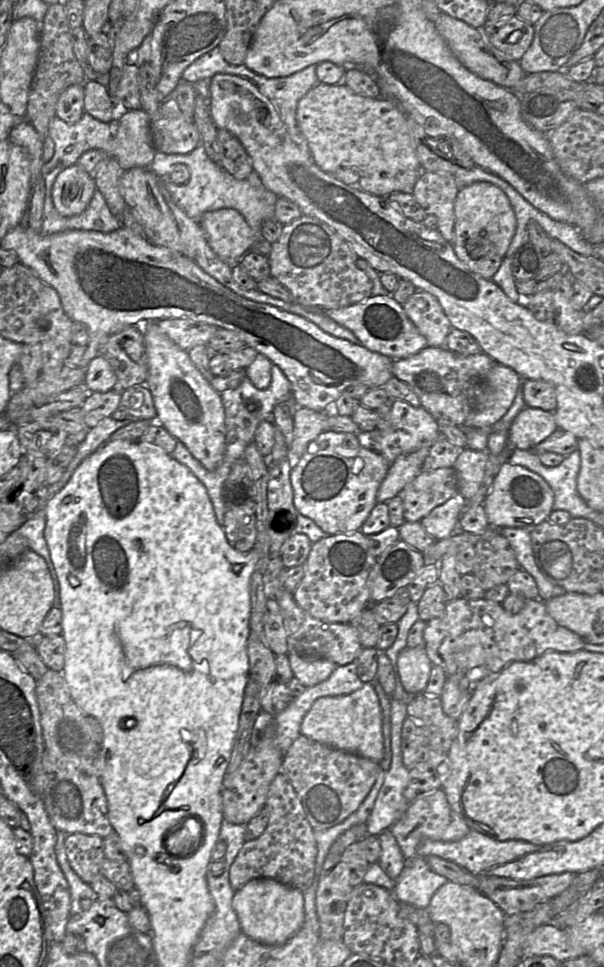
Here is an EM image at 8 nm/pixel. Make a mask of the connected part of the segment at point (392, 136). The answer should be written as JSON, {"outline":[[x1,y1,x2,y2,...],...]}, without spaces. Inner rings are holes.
{"outline":[[318,82,308,93,303,96,297,105,297,123,302,132,314,163,324,172,337,178,343,183,355,187,369,194,386,197,396,192,412,193,414,185,424,172,417,154,417,146,408,126,408,119,403,110,390,97,369,98,355,94,343,83,329,85]]}

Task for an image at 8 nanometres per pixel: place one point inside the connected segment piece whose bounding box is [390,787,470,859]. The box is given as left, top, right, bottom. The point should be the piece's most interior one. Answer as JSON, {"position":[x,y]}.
{"position":[430,816]}

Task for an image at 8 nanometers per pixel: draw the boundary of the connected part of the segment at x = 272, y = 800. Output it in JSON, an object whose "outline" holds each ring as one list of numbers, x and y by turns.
{"outline":[[278,774,271,782,264,808,269,813,268,825,258,838,246,841,239,851,229,870,231,886,237,891,252,879,271,878,303,891,313,883,318,850,314,829,294,787,284,774]]}

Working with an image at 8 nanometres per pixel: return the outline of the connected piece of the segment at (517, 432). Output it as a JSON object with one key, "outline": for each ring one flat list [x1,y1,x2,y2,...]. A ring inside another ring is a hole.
{"outline":[[524,407,508,429,507,446,530,450,557,429,553,412]]}

